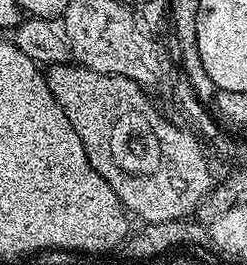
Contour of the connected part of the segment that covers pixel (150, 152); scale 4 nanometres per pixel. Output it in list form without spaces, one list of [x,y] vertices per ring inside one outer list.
[[[79,63],[48,65],[47,68],[43,70],[43,75],[50,91],[54,95],[54,99],[62,107],[62,111],[66,115],[70,127],[74,127],[74,135],[78,135],[78,139],[82,139],[82,147],[86,151],[86,159],[90,163],[90,167],[94,171],[98,171],[98,175],[102,175],[102,179],[106,179],[110,191],[114,191],[114,195],[120,200],[120,204],[124,206],[125,210],[127,210],[133,218],[141,217],[139,219],[141,222],[150,224],[160,224],[163,221],[179,221],[187,218],[187,213],[211,191],[212,173],[208,170],[208,161],[204,158],[203,147],[196,142],[196,139],[198,139],[197,134],[195,132],[188,132],[168,121],[161,110],[154,104],[153,98],[151,97],[150,99],[144,94],[147,93],[145,86],[140,85],[137,81],[129,77],[94,71]]]

